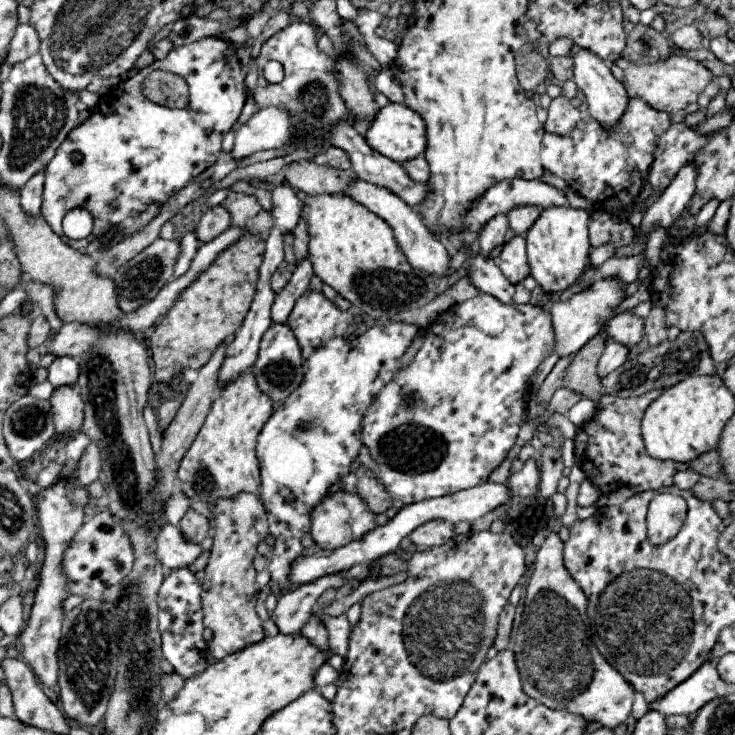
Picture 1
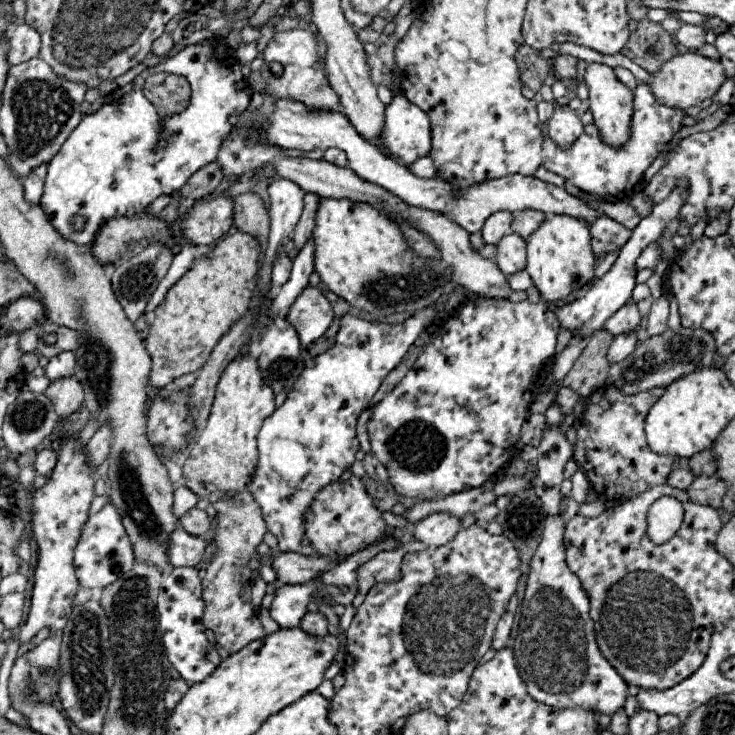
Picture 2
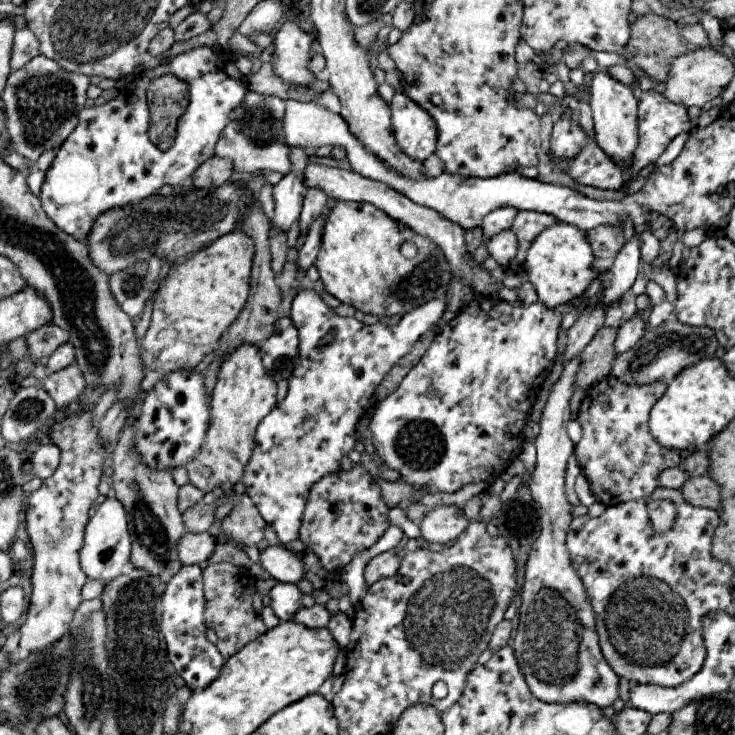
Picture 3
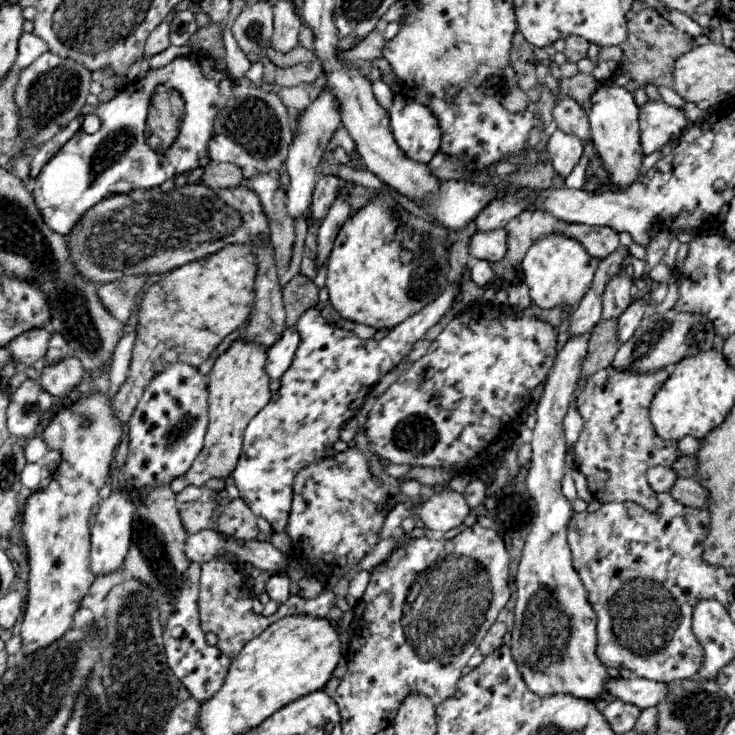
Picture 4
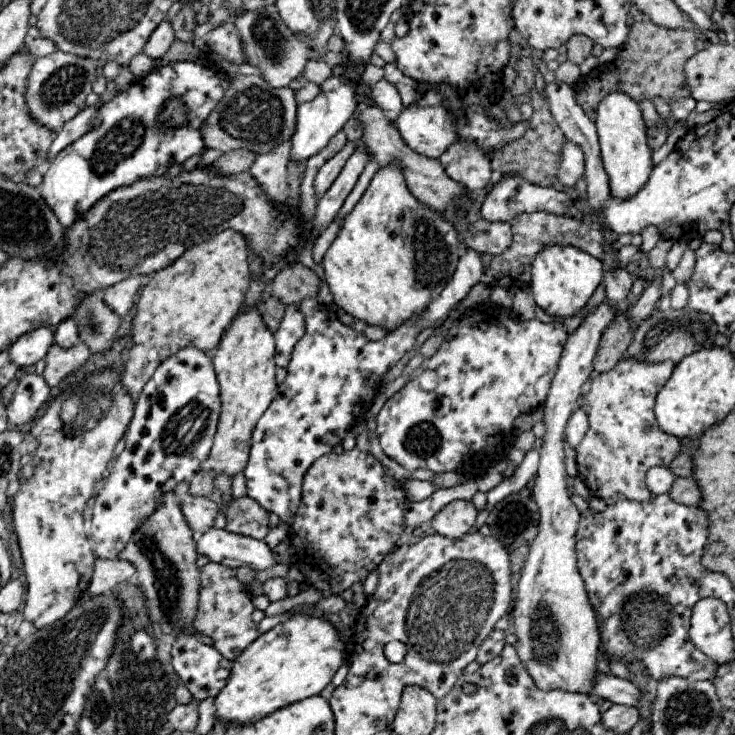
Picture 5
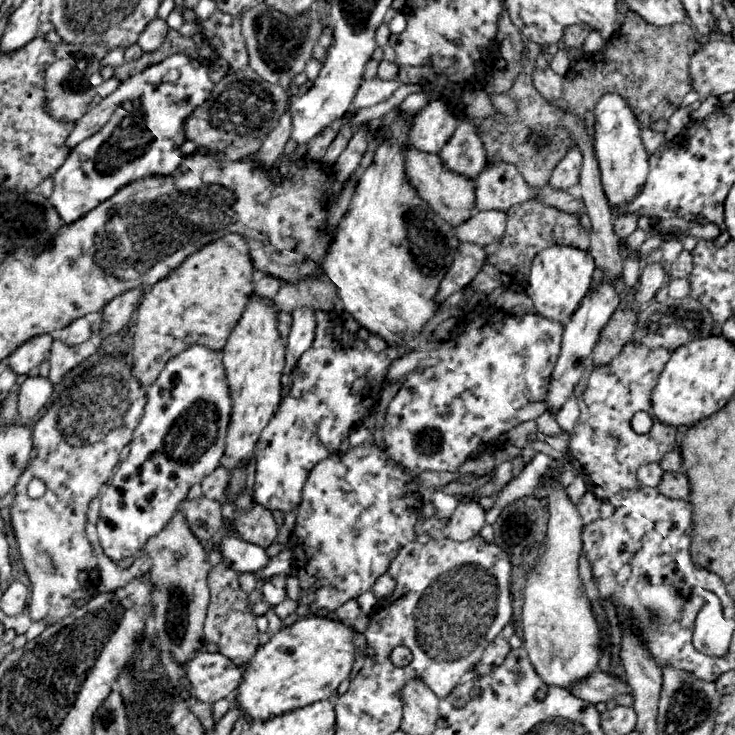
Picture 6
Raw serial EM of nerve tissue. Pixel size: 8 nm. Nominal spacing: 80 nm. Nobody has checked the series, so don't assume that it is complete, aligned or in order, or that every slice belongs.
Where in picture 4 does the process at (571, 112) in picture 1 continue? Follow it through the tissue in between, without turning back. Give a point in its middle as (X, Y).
(564, 152)

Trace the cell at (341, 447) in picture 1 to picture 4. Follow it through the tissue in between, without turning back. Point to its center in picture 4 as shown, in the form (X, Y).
(328, 380)

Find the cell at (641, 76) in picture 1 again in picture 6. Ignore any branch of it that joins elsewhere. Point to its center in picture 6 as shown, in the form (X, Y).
(716, 68)

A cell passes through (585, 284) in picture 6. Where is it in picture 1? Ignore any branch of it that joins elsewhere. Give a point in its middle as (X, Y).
(557, 245)

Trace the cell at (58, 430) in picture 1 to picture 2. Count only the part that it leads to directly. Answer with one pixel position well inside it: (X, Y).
(66, 393)

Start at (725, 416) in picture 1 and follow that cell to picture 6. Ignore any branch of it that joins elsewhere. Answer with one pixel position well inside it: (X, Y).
(700, 377)

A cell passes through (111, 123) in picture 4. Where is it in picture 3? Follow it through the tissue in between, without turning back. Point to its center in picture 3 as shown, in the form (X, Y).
(107, 161)

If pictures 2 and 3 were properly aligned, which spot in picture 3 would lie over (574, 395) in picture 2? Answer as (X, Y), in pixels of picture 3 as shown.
(574, 395)

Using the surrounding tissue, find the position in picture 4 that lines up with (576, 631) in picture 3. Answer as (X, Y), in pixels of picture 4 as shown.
(572, 628)

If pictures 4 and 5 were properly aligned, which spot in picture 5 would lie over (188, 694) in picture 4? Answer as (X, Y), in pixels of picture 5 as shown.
(186, 691)

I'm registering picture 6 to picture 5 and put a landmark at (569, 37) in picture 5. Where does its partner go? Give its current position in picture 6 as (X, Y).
(563, 32)

